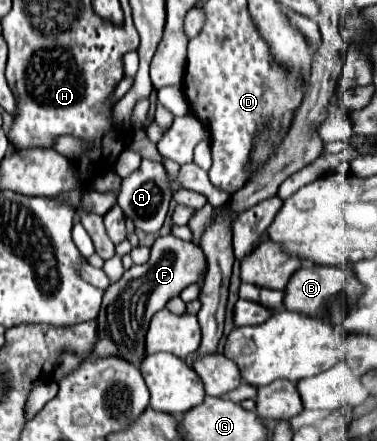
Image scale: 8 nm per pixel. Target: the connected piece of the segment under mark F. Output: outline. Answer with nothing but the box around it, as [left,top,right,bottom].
[87,235,205,365]

